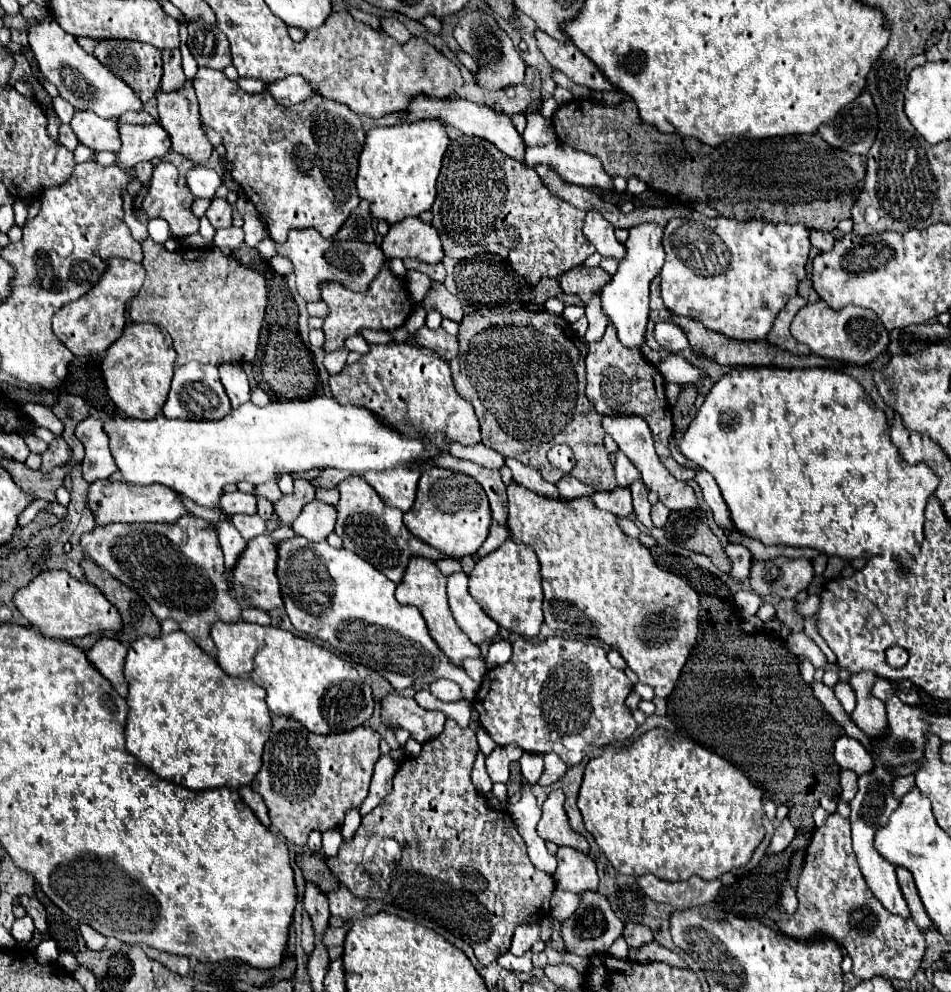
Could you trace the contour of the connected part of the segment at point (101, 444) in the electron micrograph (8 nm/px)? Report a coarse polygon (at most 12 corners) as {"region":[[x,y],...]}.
{"region":[[78,423],[76,437],[86,447],[80,465],[88,483],[116,471],[104,423]]}

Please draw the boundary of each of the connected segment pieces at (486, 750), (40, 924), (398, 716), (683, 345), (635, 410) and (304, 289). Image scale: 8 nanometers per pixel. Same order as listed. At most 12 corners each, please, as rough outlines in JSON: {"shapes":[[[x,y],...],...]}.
{"shapes":[[[478,729],[478,745],[484,755],[496,747],[486,729]],[[22,897],[20,903],[34,919],[38,931],[46,931],[46,911],[34,897]],[[396,693],[380,699],[386,729],[406,729],[418,743],[440,735],[444,713]],[[656,323],[658,345],[672,355],[688,349],[684,331],[674,323]],[[608,325],[588,345],[586,397],[598,413],[644,417],[656,453],[672,459],[664,377]],[[292,229],[278,255],[294,265],[302,299],[322,281],[368,289],[384,263],[378,243]]]}

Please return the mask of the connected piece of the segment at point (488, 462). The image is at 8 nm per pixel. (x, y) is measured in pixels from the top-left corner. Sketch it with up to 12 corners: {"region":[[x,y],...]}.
{"region":[[448,443],[448,453],[484,467],[502,467],[504,457],[486,445]]}

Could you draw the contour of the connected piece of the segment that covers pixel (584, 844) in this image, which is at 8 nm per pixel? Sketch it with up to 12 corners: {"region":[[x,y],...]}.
{"region":[[564,793],[542,805],[538,835],[588,853],[588,841],[570,829]]}

